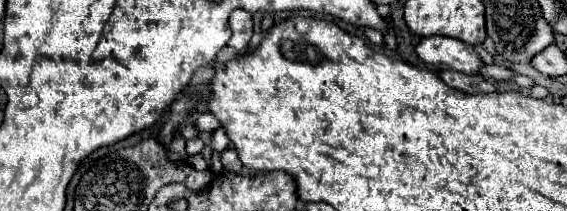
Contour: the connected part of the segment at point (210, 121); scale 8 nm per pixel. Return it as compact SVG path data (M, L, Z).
M201 113L201 115L197 115L197 129L203 133L203 131L207 131L207 133L211 133L211 131L215 131L217 127L221 127L221 121L213 115L213 113Z

